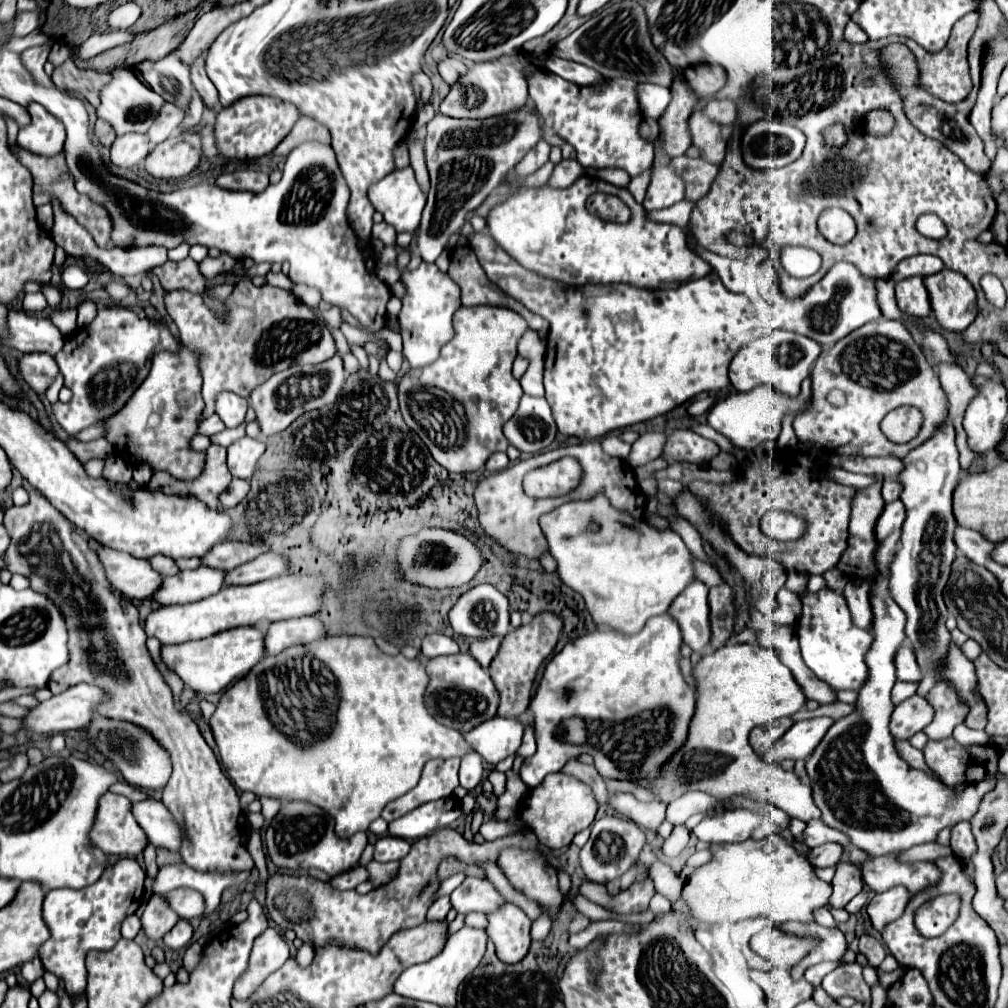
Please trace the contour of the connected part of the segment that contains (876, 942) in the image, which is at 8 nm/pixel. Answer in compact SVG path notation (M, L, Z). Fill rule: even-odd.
M863 934L861 938L859 938L859 950L869 958L869 962L877 968L883 960L885 960L885 956L887 956L887 950L885 950L885 946L881 944L881 940L879 938L875 938L875 936L869 936L869 934Z

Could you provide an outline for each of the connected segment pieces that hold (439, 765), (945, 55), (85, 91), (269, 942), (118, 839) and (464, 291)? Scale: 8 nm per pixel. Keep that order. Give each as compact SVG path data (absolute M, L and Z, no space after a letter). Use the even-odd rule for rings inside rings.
M459 758L429 760L423 768L419 784L413 790L409 790L405 796L389 802L381 818L393 822L395 818L409 814L411 810L419 808L425 802L451 796L457 786L459 786Z
M971 12L969 16L963 16L951 30L951 38L947 42L947 46L939 52L927 52L923 50L917 42L909 40L909 50L913 52L917 66L919 66L919 80L923 90L927 90L931 96L941 98L945 102L961 102L963 98L967 98L967 94L973 88L971 82L971 74L969 74L969 62L967 62L967 46L969 40L975 32L975 26L979 24L979 12Z
M65 60L61 66L57 66L51 74L51 80L55 86L67 90L67 92L77 92L83 98L87 98L95 108L99 106L99 92L101 88L109 82L111 74L97 72L97 70L81 70L77 68L71 60Z
M267 928L257 940L255 948L249 960L249 970L241 980L237 980L237 986L233 990L235 998L249 998L253 990L277 968L285 964L285 960L291 956L289 944L281 932L275 928Z
M107 792L99 800L97 820L91 830L91 842L111 856L133 858L143 854L149 844L147 834L131 814L131 802L125 796Z
M469 246L455 248L451 252L451 266L449 266L449 276L453 282L459 284L461 288L461 302L463 306L479 306L479 304L489 304L489 306L503 306L509 310L515 310L521 314L531 330L549 330L549 324L539 318L537 314L529 312L521 302L515 302L509 298L499 286L493 286L493 282L483 274L483 268L479 266L475 254L469 250Z

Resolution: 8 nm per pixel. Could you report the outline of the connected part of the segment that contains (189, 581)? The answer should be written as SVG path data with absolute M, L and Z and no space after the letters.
M201 566L197 570L183 570L181 574L165 578L161 590L155 594L155 600L163 606L199 602L207 596L217 594L223 588L225 578L227 572L211 570L209 566Z

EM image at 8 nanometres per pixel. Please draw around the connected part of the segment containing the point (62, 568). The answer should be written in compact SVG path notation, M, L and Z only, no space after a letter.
M29 490L29 502L25 506L9 508L3 526L11 536L11 546L5 556L9 572L27 576L33 590L55 600L63 610L69 628L71 658L51 674L49 690L61 694L79 682L101 686L111 694L111 702L97 708L101 716L125 720L147 730L169 752L173 774L163 788L161 802L185 830L179 854L187 866L199 872L217 874L251 870L253 858L245 846L249 822L245 812L241 812L239 794L223 774L197 724L175 710L171 690L145 648L147 636L139 626L139 612L133 602L123 598L119 590L107 582L103 564L89 548L89 542L73 532L73 524L39 492Z

